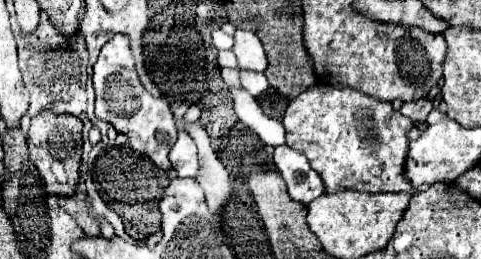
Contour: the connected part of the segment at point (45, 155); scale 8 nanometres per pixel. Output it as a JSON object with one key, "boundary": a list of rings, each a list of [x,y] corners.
{"boundary":[[[42,112],[34,116],[30,122],[28,148],[30,148],[30,162],[40,172],[46,192],[56,194],[60,198],[74,198],[82,162],[82,122],[74,116]]]}

